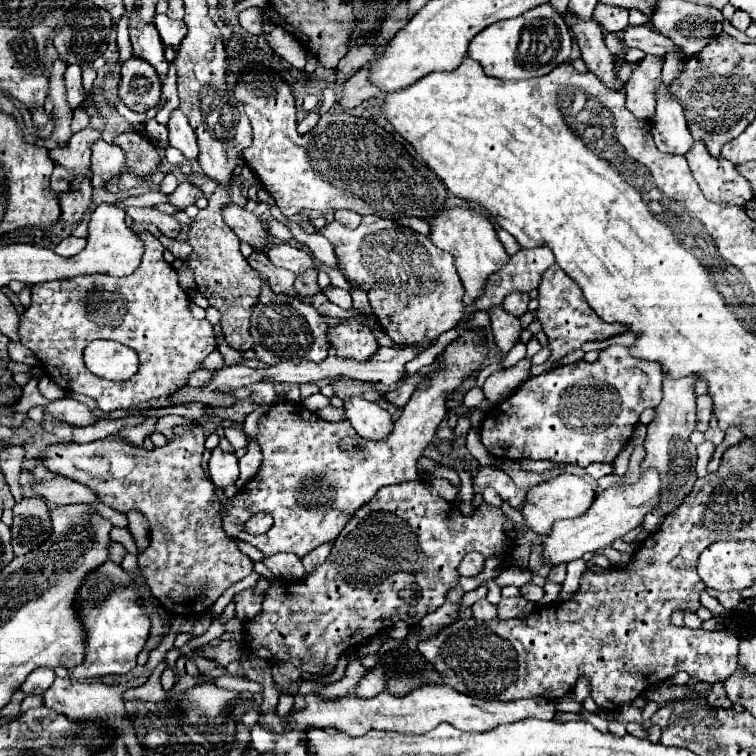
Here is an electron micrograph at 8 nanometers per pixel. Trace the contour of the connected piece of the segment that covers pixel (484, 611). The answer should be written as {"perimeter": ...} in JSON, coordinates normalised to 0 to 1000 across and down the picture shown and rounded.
{"perimeter":[[[636,792],[626,800],[626,816],[636,819],[636,821],[649,821],[657,819],[657,803],[649,800],[644,792]]]}

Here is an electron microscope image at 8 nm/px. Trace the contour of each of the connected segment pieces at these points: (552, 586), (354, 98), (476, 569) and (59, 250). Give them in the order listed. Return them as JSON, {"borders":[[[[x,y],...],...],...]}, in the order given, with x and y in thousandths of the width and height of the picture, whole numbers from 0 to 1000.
{"borders":[[[[724,766],[718,776],[722,787],[720,787],[720,790],[710,799],[714,803],[722,803],[724,800],[729,800],[729,798],[734,798],[733,795],[737,795],[742,776],[743,774]]],[[[480,89],[478,94],[472,94],[456,112],[454,118],[448,120],[448,139],[454,144],[467,144],[472,139],[478,139],[480,134],[485,131],[493,131],[493,128],[501,128],[501,118],[493,115],[485,104],[485,89]]],[[[620,731],[618,737],[612,737],[607,747],[607,758],[612,763],[628,763],[639,755],[639,745],[642,745],[642,737],[636,731]]],[[[94,311],[94,313],[83,316],[83,319],[73,327],[73,335],[81,337],[81,340],[97,340],[97,337],[102,337],[104,332],[110,332],[112,324],[115,324],[115,316],[110,316],[110,313],[97,313],[97,311]]]]}

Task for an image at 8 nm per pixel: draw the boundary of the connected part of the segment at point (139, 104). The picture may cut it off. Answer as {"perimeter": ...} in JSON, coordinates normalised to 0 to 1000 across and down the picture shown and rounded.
{"perimeter":[[[173,75],[160,89],[157,131],[165,142],[181,149],[192,149],[210,139],[213,131],[213,104],[202,86],[184,75]]]}

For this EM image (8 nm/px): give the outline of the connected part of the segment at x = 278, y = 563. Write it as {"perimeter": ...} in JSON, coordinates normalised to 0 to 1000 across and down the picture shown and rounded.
{"perimeter":[[[377,731],[374,737],[351,737],[348,745],[361,755],[364,766],[369,769],[396,769],[403,763],[403,753],[398,739],[393,739],[390,734]]]}

